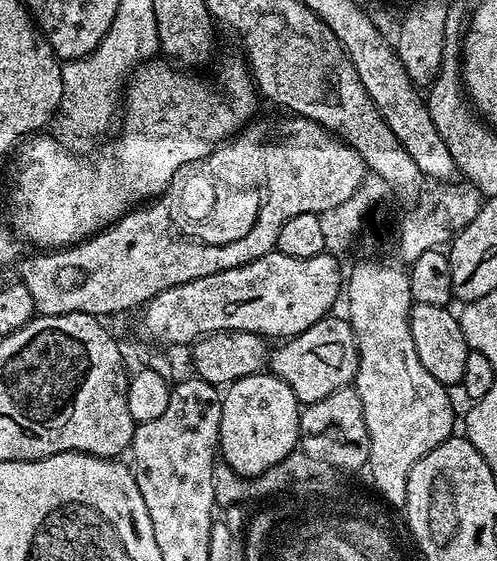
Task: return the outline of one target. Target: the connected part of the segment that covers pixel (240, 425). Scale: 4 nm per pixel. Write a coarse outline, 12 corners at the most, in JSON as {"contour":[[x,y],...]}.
{"contour":[[264,370],[222,393],[218,455],[259,476],[299,444],[301,405]]}

